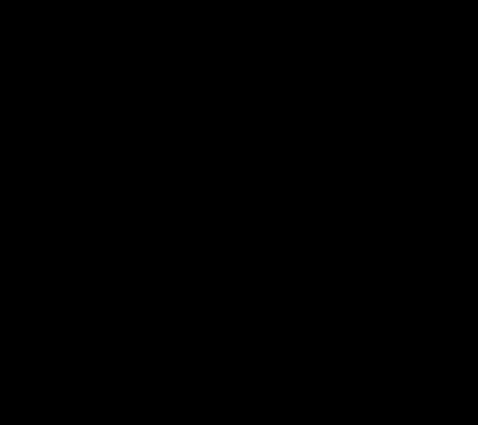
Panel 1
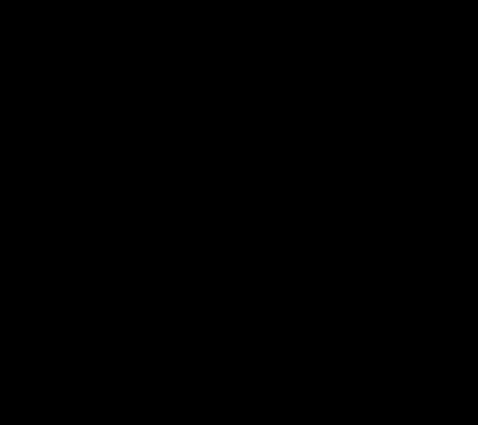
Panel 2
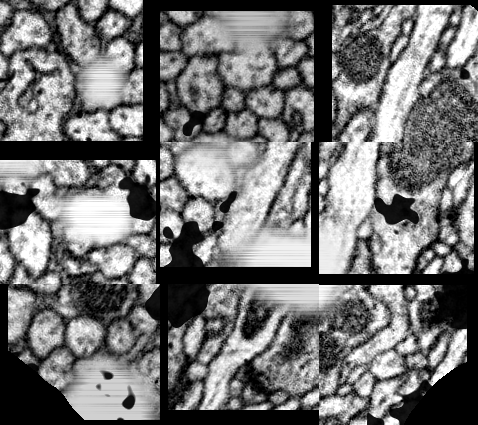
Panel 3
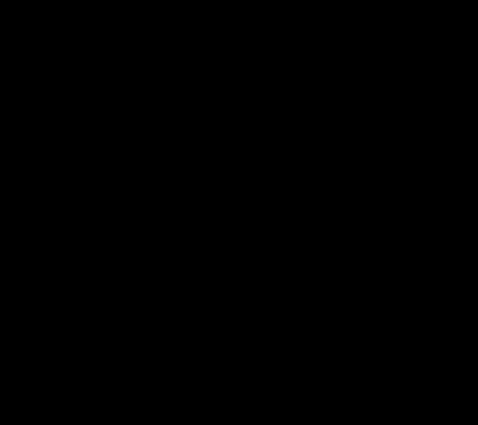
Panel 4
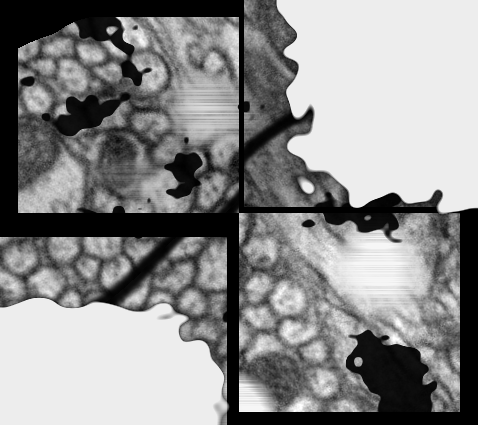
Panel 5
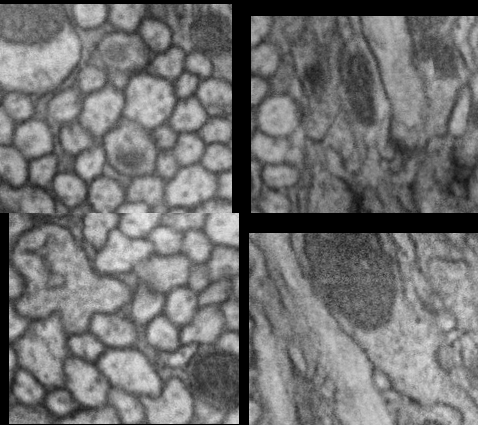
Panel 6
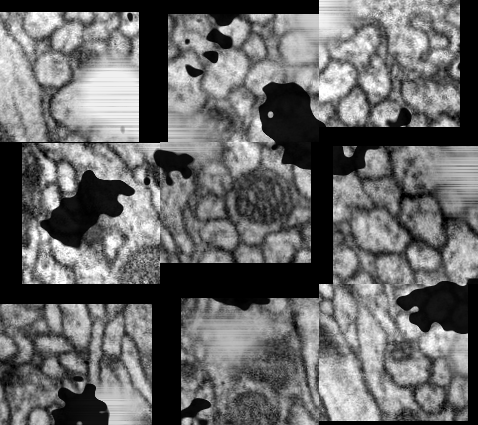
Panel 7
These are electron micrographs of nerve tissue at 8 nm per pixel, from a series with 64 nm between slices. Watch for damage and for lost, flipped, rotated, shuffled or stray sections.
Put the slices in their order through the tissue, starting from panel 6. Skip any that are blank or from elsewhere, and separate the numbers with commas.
6, 3, 7, 5

